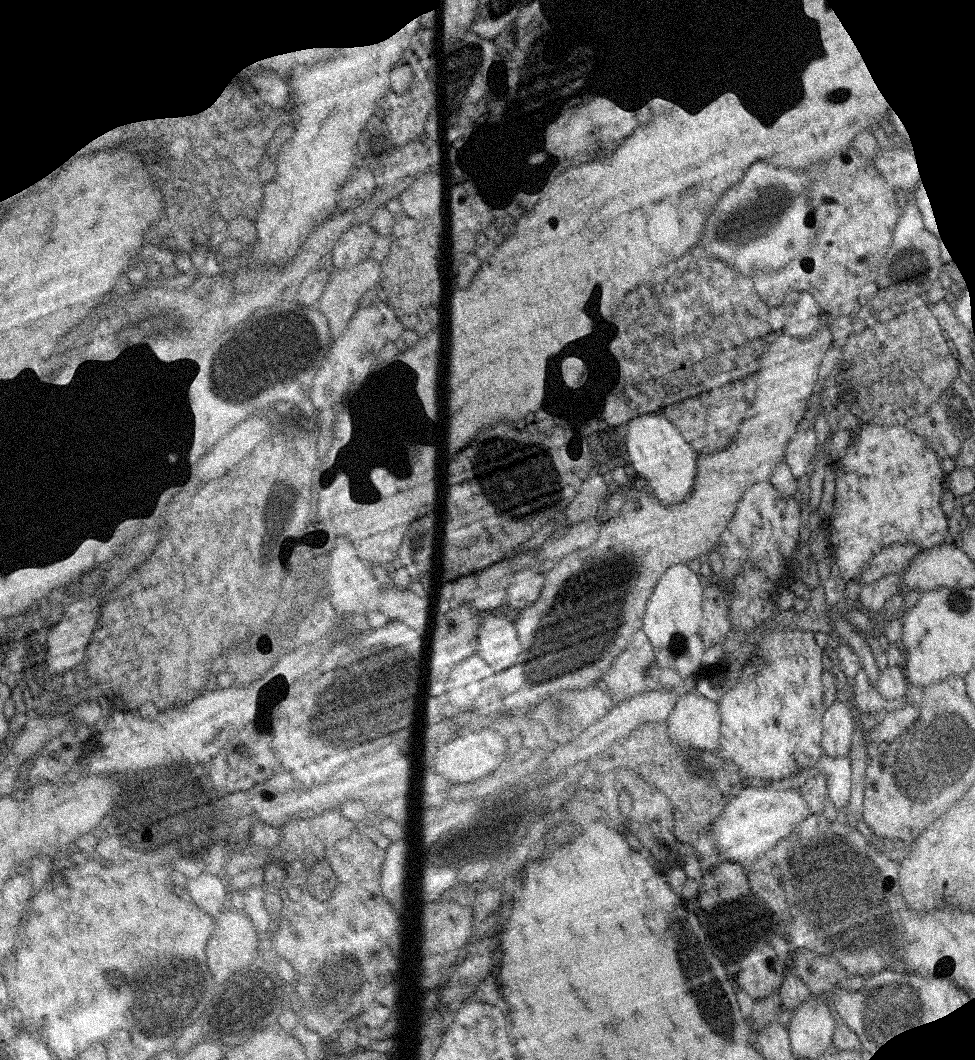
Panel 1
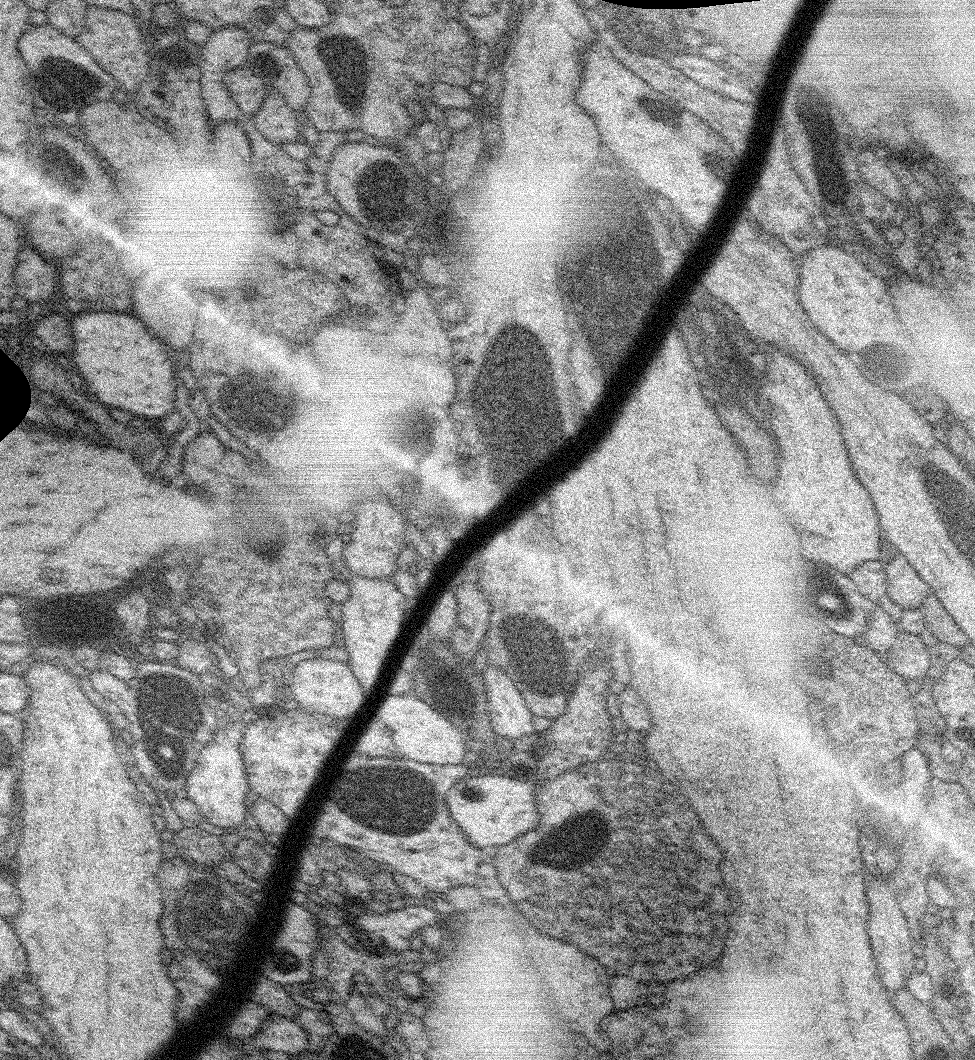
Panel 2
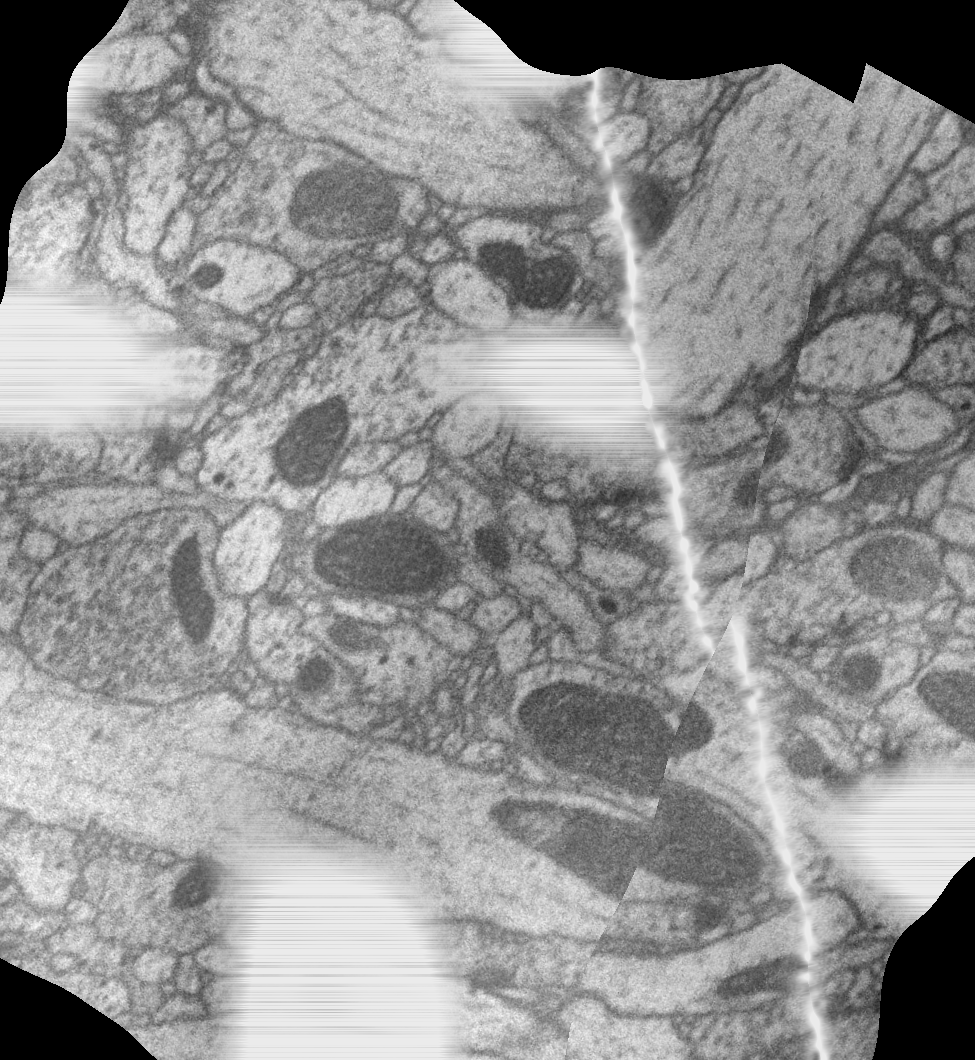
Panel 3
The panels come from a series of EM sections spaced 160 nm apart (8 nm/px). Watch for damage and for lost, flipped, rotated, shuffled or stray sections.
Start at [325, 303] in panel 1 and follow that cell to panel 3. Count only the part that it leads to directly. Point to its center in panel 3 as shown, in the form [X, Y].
[212, 958]

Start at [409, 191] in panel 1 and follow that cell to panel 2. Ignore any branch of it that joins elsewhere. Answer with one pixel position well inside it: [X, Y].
[910, 659]

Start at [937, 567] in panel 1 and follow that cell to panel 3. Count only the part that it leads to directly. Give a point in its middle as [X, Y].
[177, 237]

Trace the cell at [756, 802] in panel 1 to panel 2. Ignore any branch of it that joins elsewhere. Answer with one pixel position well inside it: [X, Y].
[218, 789]

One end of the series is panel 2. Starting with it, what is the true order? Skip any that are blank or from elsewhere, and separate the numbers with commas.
2, 3, 1

